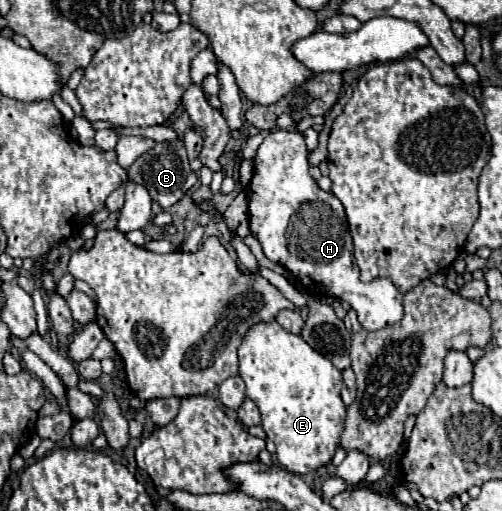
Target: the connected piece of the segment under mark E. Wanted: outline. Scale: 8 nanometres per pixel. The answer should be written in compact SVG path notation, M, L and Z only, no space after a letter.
M276 320L254 324L248 328L242 344L238 348L240 358L240 378L246 384L246 396L258 406L262 414L262 428L266 436L276 444L278 464L294 474L308 474L332 462L338 448L338 440L344 432L346 406L340 398L342 390L342 372L334 368L332 360L312 350L300 334L286 332Z

